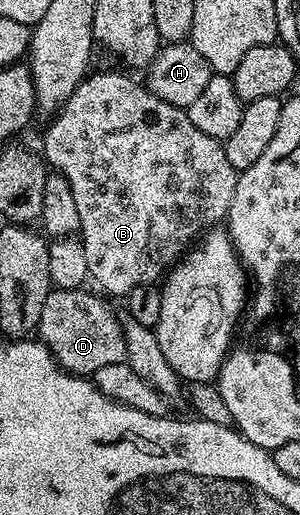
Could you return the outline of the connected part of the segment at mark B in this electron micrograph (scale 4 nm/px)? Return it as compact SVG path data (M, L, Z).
M90 72L85 80L79 83L79 87L75 87L75 91L46 124L50 125L45 129L45 149L43 148L44 160L67 179L71 187L71 195L75 195L75 207L79 210L79 223L81 224L79 240L87 255L89 277L92 280L97 280L106 289L104 292L110 298L117 297L117 299L124 298L125 294L140 285L152 285L160 282L166 276L167 270L181 260L186 250L206 230L210 227L220 226L228 218L231 199L235 195L239 176L239 170L231 167L222 142L211 139L211 135L203 135L203 131L199 131L199 127L195 127L195 123L191 123L186 110L175 107L171 103L163 103L163 99L156 97L142 82L140 85L139 82L132 81L128 77L130 74L125 73Z

